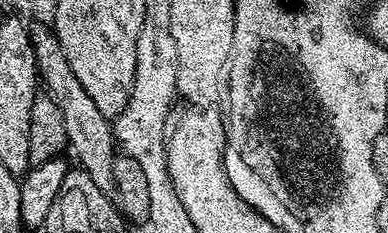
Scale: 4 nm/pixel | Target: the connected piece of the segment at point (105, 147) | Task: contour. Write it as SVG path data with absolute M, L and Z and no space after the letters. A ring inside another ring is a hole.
M42 23L29 24L28 34L34 55L38 58L38 74L41 86L45 94L56 101L56 109L60 109L64 117L64 133L66 134L66 146L69 154L74 154L73 162L96 184L96 189L103 191L105 195L113 196L114 178L112 177L112 165L116 158L116 140L111 120L106 119L96 109L92 97L84 93L80 81L76 81L76 73L68 69L68 61L58 44L53 30Z

